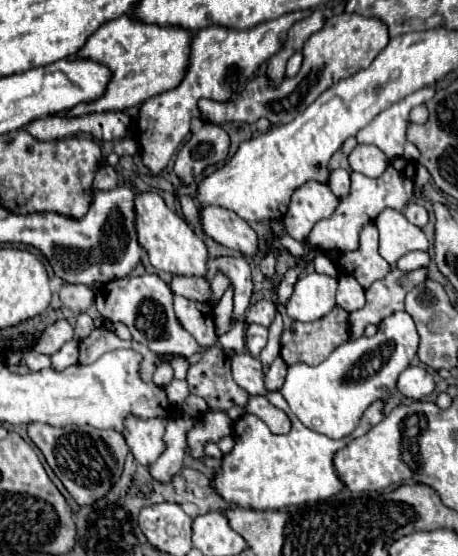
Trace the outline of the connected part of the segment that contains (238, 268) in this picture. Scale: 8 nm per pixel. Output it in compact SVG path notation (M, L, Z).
M219 257L219 259L209 259L207 263L207 277L215 277L217 271L223 271L231 285L235 287L235 307L233 307L233 317L231 323L235 323L245 309L249 307L249 299L253 293L253 283L251 283L251 269L245 257Z

